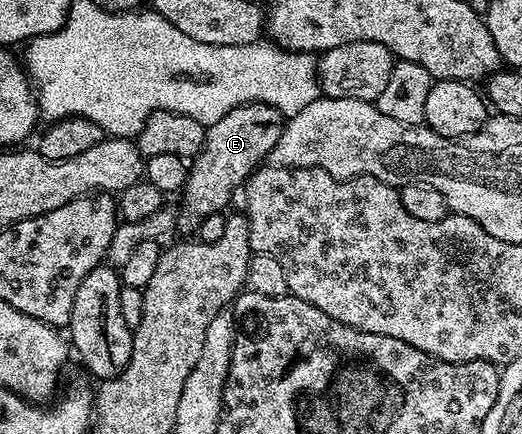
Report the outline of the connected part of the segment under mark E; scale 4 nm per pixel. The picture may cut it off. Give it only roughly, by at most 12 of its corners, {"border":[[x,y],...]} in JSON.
{"border":[[265,103],[205,130],[178,211],[195,232],[268,158],[284,117]]}

